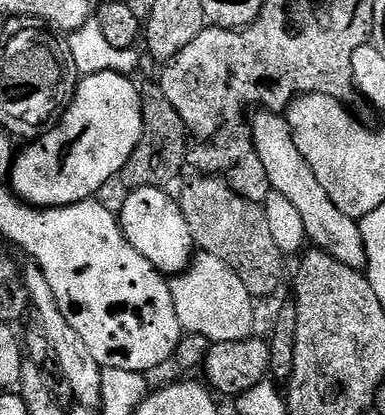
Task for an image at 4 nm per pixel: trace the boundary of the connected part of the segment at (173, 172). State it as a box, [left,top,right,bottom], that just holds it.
[120,84,188,189]

